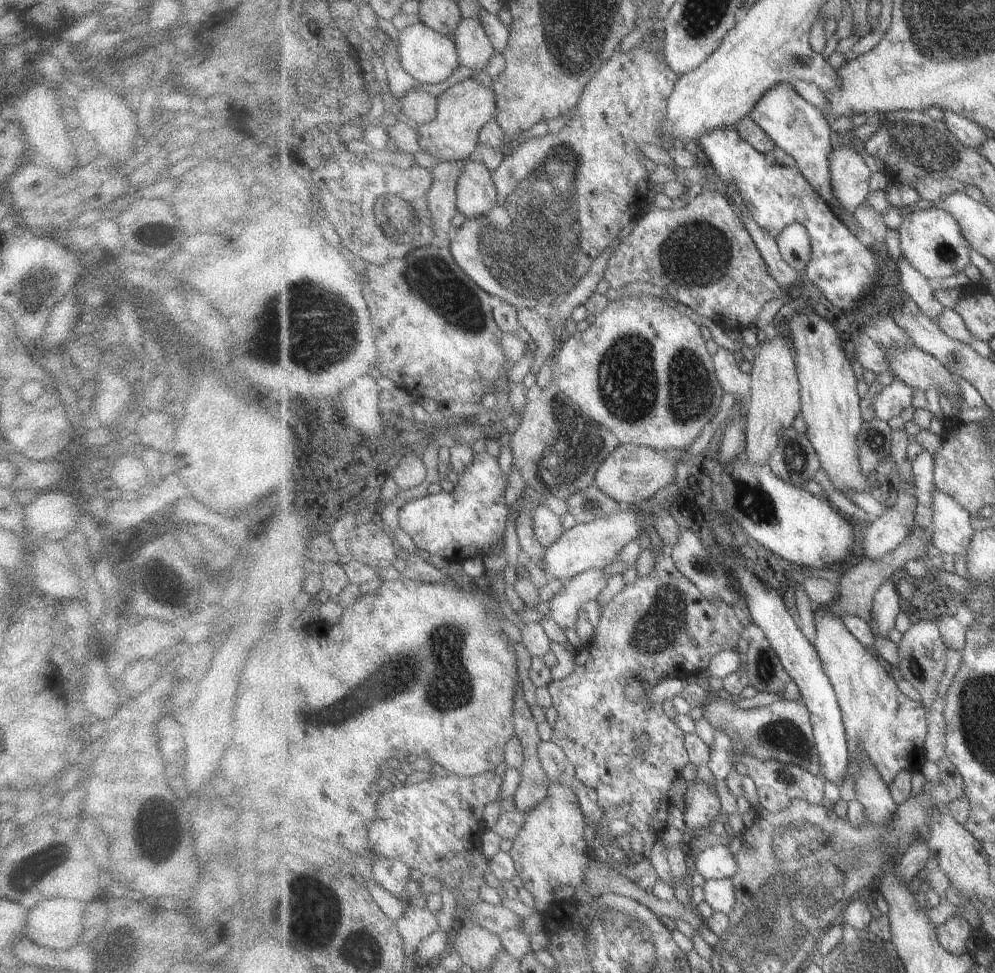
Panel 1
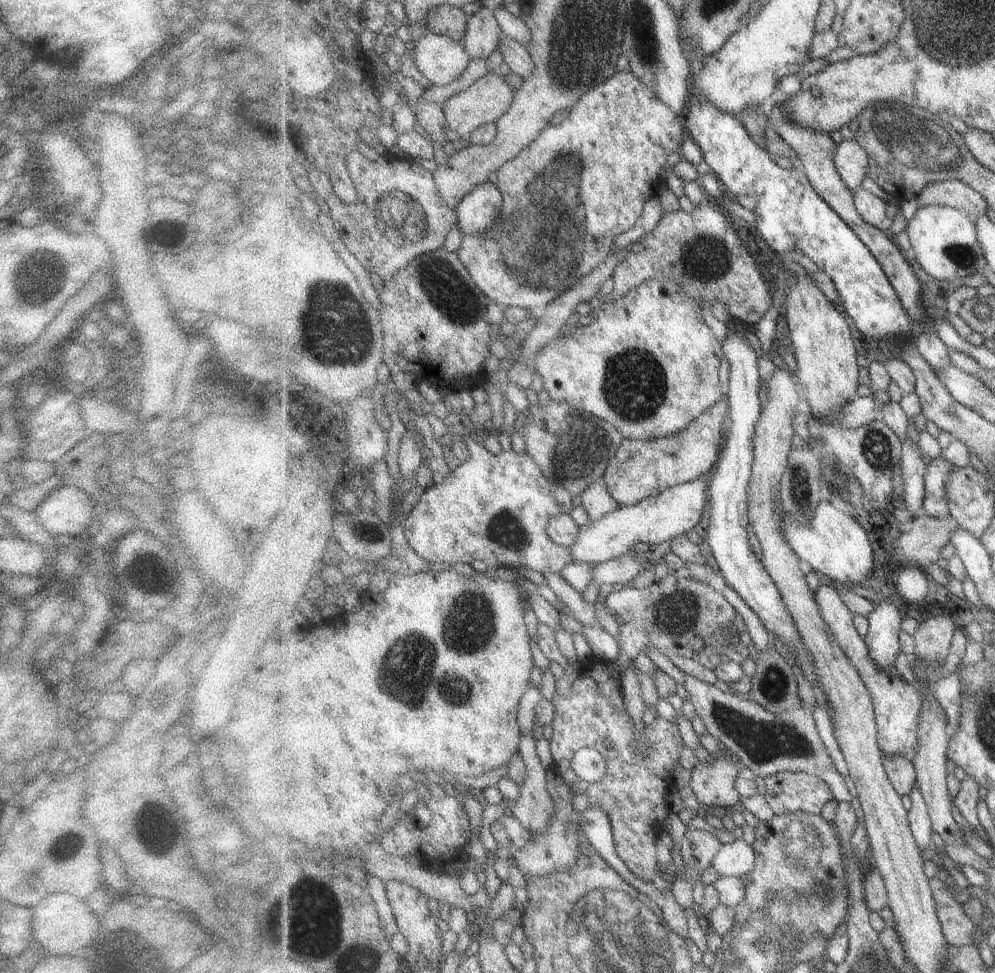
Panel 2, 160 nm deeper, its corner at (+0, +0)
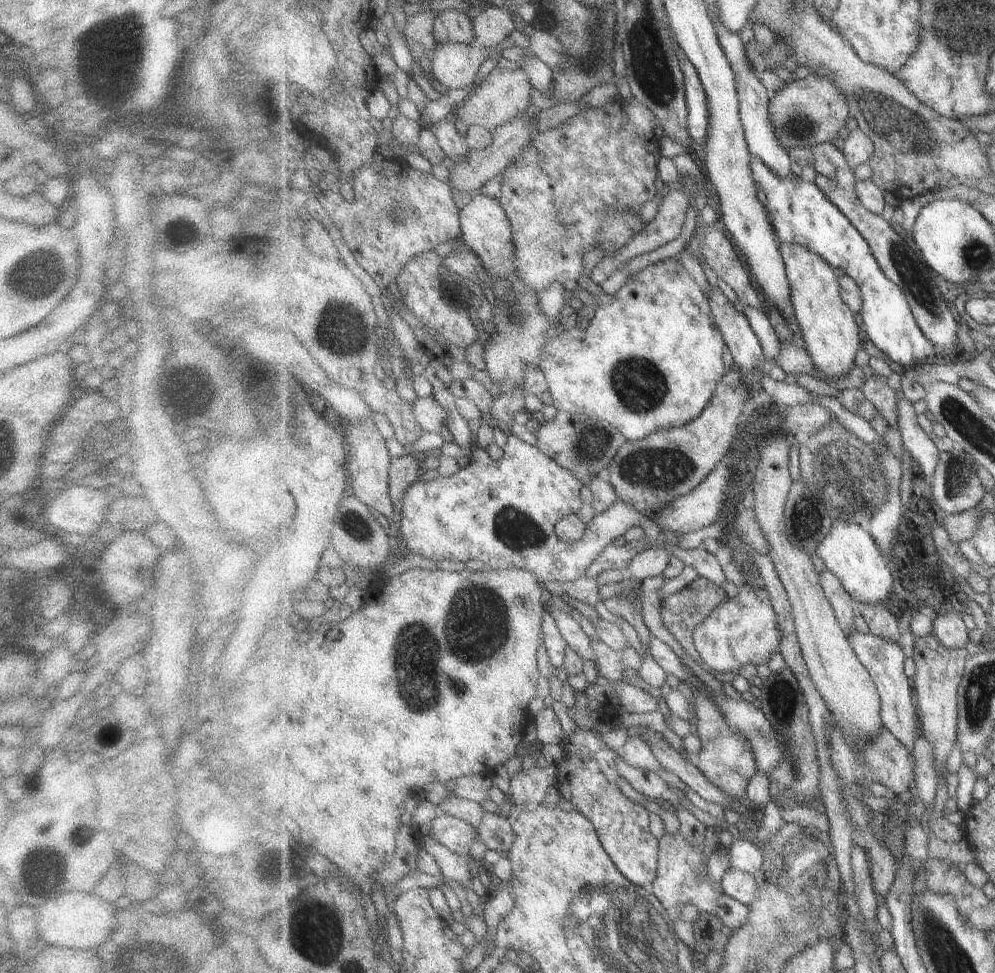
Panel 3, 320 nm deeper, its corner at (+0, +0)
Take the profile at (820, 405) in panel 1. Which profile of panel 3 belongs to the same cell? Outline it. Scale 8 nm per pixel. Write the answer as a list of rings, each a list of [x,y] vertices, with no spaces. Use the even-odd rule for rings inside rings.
[[[794,242],[783,243],[780,247],[792,286],[792,303],[800,326],[799,334],[803,338],[800,343],[814,360],[815,370],[829,378],[845,376],[854,367],[855,356],[863,342],[855,311],[849,308],[842,297],[841,278],[829,261],[809,247]]]

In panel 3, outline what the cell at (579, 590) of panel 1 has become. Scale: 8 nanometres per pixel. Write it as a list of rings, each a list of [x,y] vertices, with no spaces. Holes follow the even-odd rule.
[[[659,546],[641,551],[632,558],[629,566],[625,568],[626,576],[642,581],[647,576],[662,574],[669,566],[673,556],[667,548]]]

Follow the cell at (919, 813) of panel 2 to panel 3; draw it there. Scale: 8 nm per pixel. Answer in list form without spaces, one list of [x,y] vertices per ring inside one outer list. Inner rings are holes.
[[[925,737],[917,741],[914,748],[916,759],[916,791],[926,807],[933,806],[935,794],[937,794],[937,782],[939,773],[936,763],[936,750],[934,744]]]

